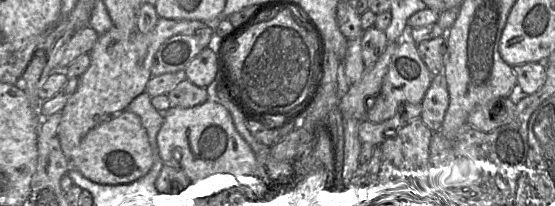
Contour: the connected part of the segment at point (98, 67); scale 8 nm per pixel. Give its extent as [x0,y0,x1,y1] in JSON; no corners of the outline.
[57,19,207,162]

